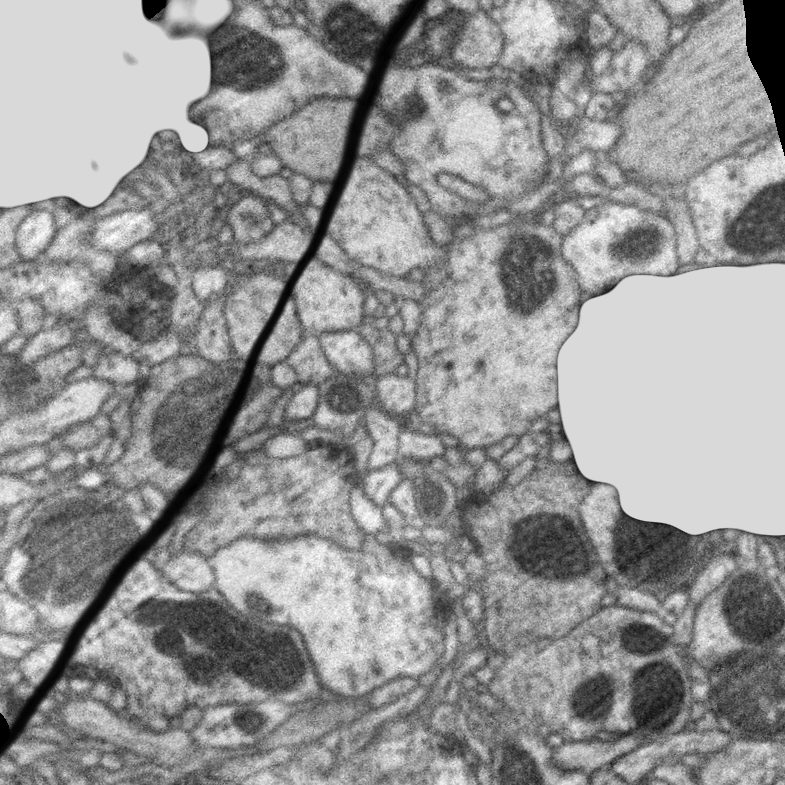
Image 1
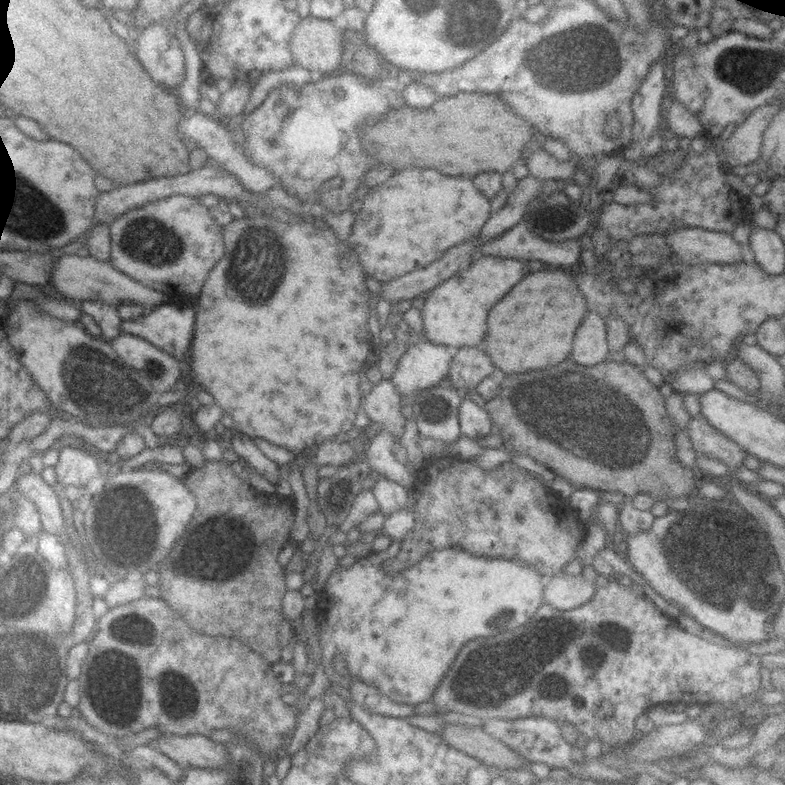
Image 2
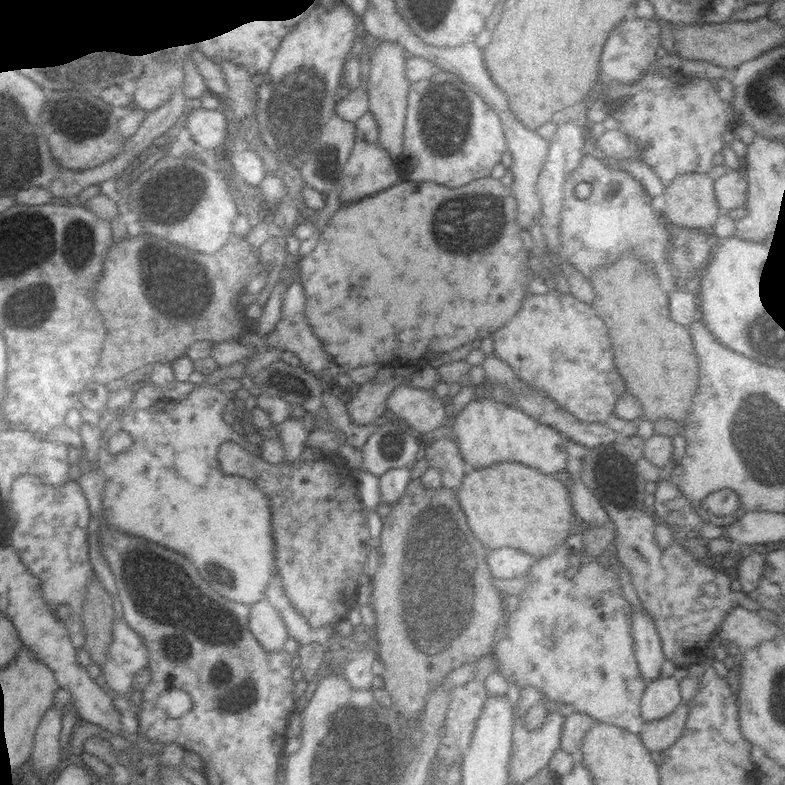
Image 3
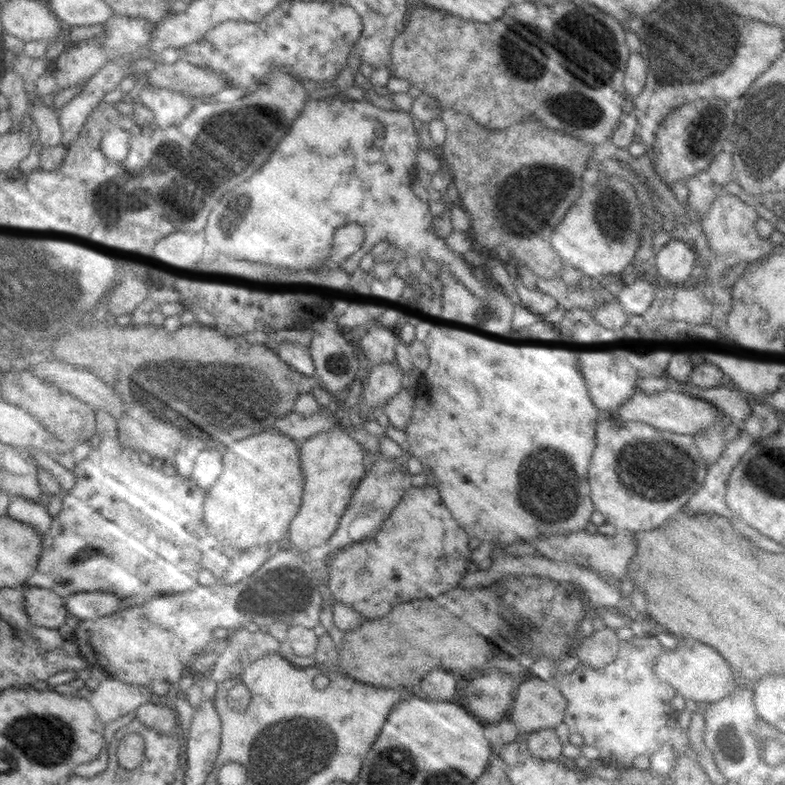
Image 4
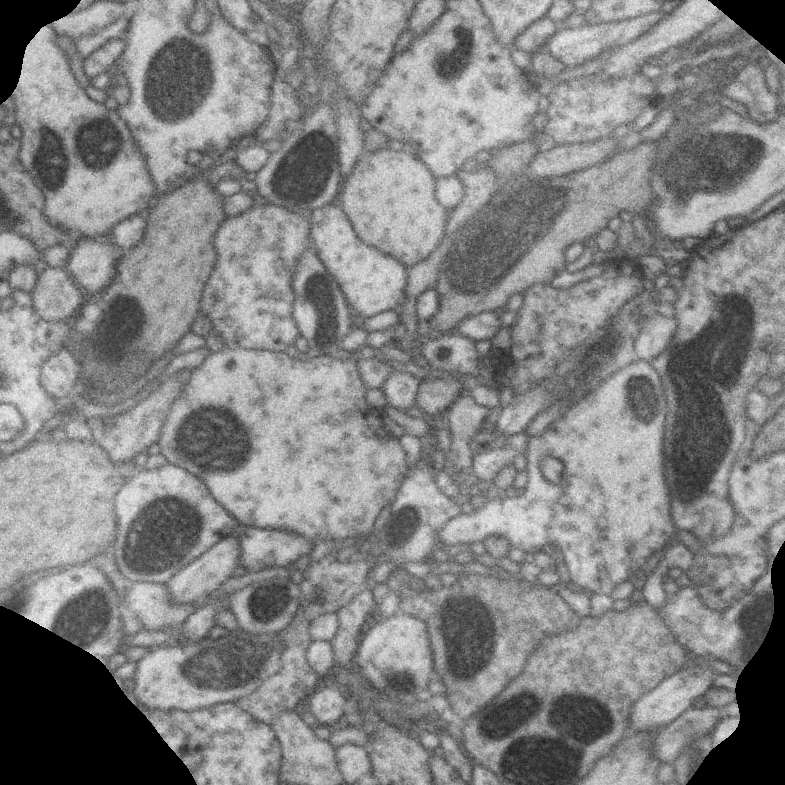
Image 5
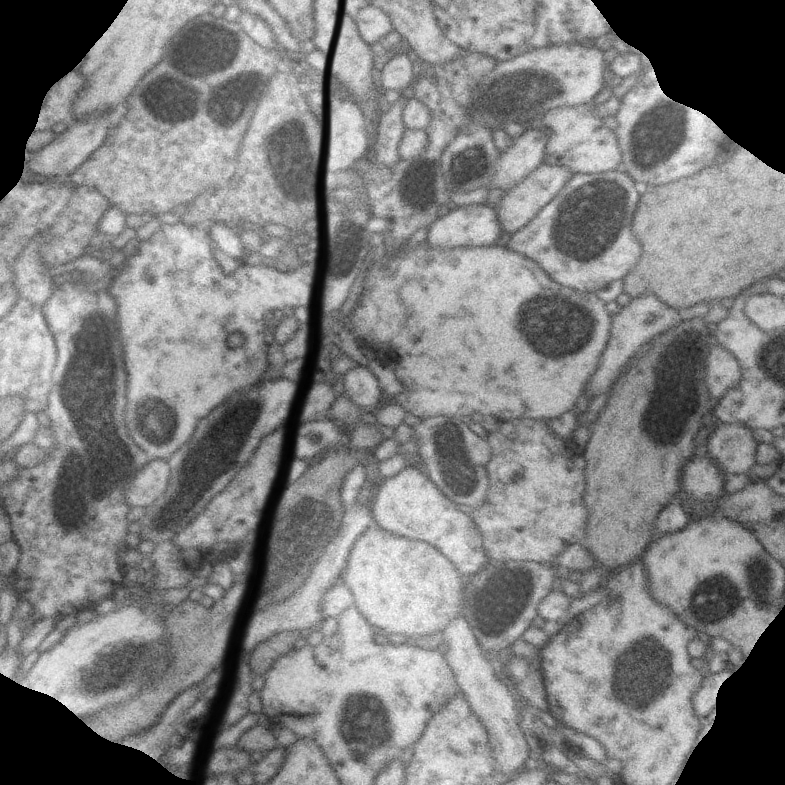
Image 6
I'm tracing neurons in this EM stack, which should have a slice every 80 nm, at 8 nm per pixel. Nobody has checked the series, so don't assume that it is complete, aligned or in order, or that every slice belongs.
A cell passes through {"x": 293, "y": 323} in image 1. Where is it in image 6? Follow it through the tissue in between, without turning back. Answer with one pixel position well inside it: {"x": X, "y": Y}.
{"x": 409, "y": 586}

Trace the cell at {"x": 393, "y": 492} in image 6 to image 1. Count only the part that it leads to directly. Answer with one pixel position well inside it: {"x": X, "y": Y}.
{"x": 328, "y": 301}

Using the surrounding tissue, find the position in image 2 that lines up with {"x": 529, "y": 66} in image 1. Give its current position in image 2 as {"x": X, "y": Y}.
{"x": 261, "y": 66}

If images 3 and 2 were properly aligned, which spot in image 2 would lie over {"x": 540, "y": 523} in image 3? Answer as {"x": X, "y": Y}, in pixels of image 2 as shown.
{"x": 567, "y": 302}

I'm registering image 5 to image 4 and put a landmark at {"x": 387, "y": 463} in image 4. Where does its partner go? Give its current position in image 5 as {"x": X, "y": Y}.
{"x": 332, "y": 333}

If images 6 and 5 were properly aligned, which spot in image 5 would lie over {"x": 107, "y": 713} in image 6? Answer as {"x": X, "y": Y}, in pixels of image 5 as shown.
{"x": 734, "y": 119}

